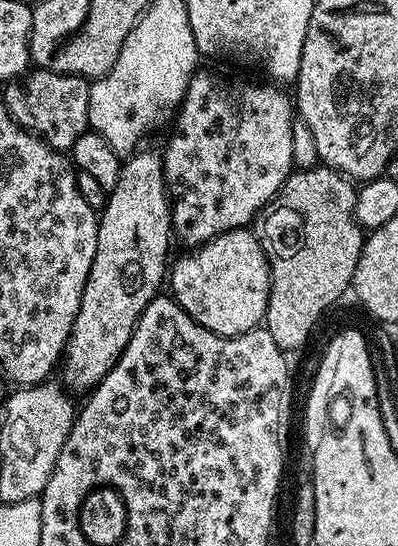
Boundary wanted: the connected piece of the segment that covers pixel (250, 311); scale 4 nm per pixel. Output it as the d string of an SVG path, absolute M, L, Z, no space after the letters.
M251 229L228 230L191 252L184 252L174 262L170 266L171 297L202 328L233 338L263 323L268 307L270 272L266 256Z

